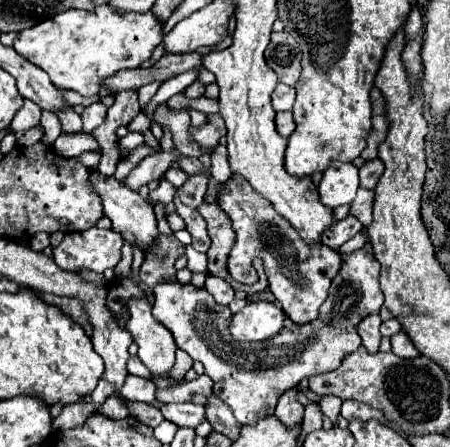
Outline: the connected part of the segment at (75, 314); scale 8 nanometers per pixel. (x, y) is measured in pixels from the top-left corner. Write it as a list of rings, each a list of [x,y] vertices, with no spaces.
[[[42,294],[42,298],[48,302],[48,304],[56,304],[58,308],[62,308],[68,316],[72,316],[72,320],[76,320],[84,332],[88,336],[92,336],[92,324],[90,324],[90,318],[88,318],[88,312],[84,310],[84,304],[78,300],[78,298],[66,298],[66,296],[54,296],[54,294]]]

